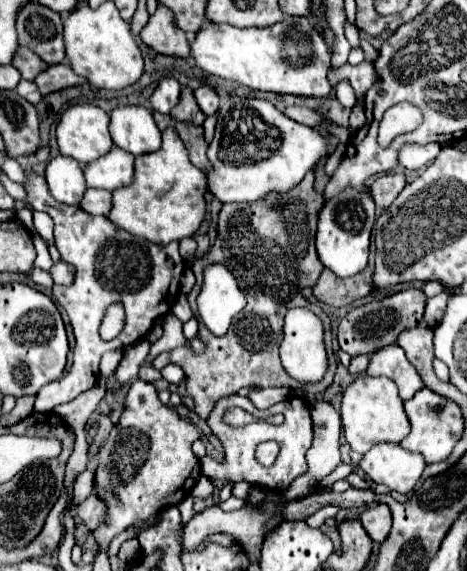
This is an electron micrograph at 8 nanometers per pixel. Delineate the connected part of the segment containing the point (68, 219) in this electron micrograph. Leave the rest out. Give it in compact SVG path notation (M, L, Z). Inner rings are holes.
M22 156L16 158L16 162L22 166L26 174L26 182L22 184L26 190L26 202L32 206L32 210L42 210L54 220L56 248L60 250L62 260L76 268L76 278L72 286L52 288L54 298L68 312L76 336L76 348L70 372L64 378L60 378L58 384L46 384L38 392L34 410L50 412L54 406L74 400L78 394L82 394L84 390L92 388L98 382L98 364L104 352L126 348L146 338L156 318L170 312L178 296L174 276L176 278L182 276L184 260L178 252L178 242L170 242L166 246L148 242L146 238L138 238L126 232L124 228L114 226L106 216L92 216L86 214L80 206L68 206L54 200L48 192L46 180L30 168L28 158ZM114 302L122 302L122 306L126 308L126 324L124 330L114 340L106 342L100 338L98 330L104 318L104 310Z

